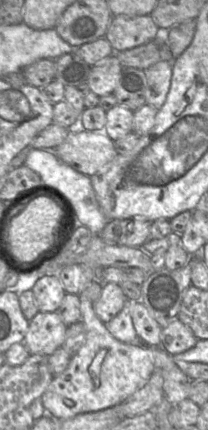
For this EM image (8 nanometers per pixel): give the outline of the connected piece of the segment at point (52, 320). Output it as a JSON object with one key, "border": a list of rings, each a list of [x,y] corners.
{"border":[[[41,312],[30,320],[24,339],[29,353],[50,357],[63,346],[68,326],[57,312]]]}

